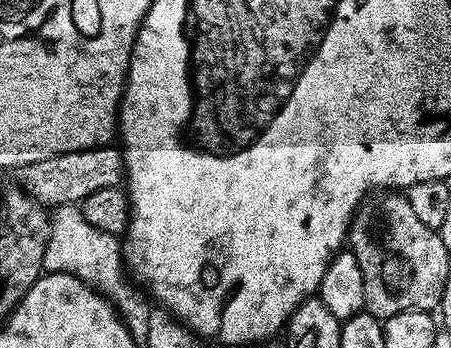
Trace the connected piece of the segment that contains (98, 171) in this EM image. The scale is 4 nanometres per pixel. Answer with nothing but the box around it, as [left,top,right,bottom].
[18,144,124,207]

